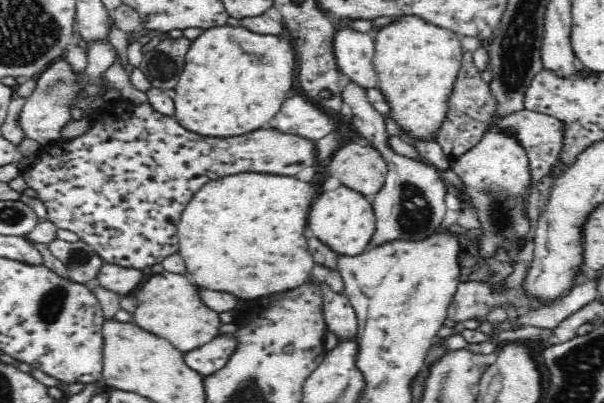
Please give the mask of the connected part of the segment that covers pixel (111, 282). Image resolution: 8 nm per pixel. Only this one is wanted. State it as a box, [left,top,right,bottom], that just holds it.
[96,263,142,296]

